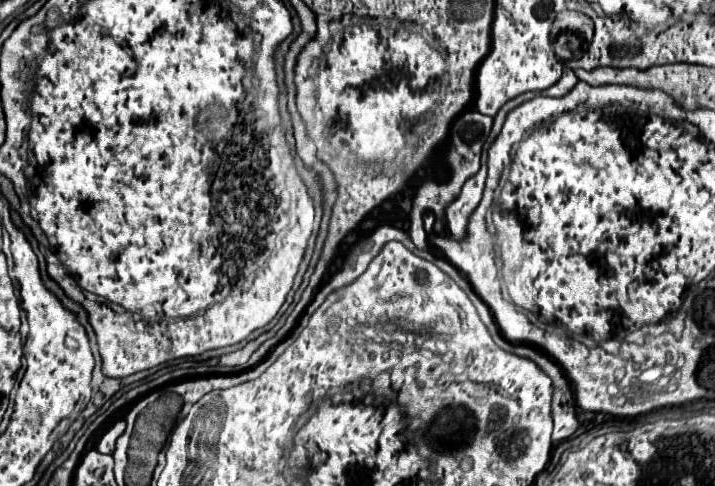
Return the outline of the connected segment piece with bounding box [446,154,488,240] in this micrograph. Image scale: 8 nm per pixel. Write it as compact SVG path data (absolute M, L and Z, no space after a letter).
M486 154L482 156L482 168L478 174L474 174L462 188L460 196L446 208L448 216L448 228L456 240L462 240L462 236L468 236L468 220L472 212L478 208L484 192L484 180L486 180Z

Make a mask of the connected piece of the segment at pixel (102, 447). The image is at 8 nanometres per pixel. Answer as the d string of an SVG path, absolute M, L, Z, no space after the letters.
M124 420L116 422L112 428L102 436L102 440L100 440L100 444L98 444L98 450L100 450L102 454L112 454L112 452L116 450L116 440L124 434L124 430L126 430L126 422L124 422Z

